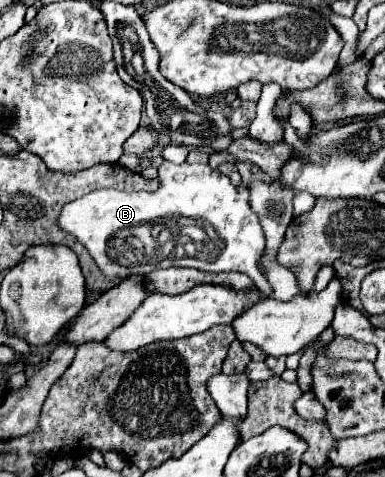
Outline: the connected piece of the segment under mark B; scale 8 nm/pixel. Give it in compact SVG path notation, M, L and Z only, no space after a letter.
M169 163L159 165L159 189L157 191L117 191L99 189L63 205L57 225L77 237L87 247L99 271L107 279L127 279L131 275L147 275L155 269L167 267L191 267L209 273L239 271L251 277L257 287L271 287L257 263L265 249L265 233L261 229L257 213L249 205L249 187L245 183L233 185L231 179L209 165Z

